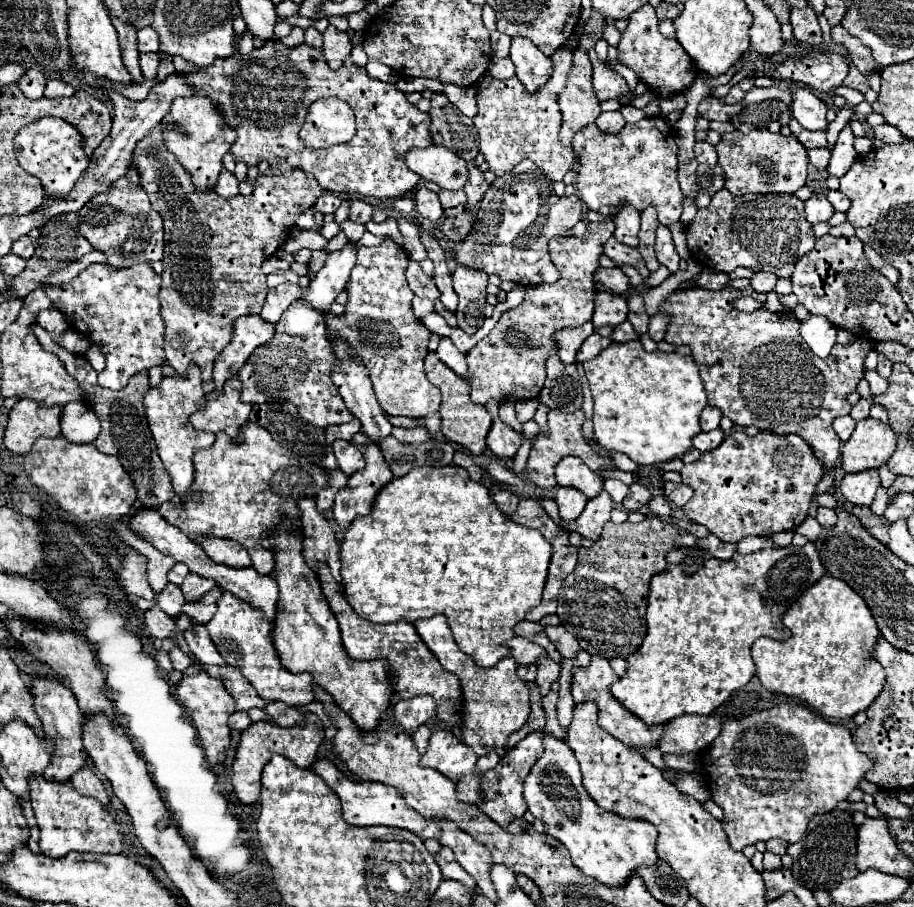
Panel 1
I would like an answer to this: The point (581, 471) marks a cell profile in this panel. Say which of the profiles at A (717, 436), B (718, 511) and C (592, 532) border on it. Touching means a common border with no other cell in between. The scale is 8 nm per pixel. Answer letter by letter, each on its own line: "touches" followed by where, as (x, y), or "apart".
A: apart
B: apart
C: touches (596, 495)

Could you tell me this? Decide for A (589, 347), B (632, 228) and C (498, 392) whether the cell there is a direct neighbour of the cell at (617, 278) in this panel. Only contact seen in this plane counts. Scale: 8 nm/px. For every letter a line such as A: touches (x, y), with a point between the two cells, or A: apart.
A: apart
B: apart
C: touches (593, 275)

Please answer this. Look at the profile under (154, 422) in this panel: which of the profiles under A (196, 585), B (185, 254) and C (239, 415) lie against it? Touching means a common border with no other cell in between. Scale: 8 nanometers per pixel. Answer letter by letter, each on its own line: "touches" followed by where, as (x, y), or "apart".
A: apart
B: touches (187, 368)
C: touches (195, 411)

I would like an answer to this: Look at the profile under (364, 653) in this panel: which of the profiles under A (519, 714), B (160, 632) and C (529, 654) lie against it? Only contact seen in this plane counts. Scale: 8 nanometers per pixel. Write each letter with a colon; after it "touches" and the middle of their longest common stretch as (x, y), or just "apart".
A: touches (447, 671)
B: apart
C: apart

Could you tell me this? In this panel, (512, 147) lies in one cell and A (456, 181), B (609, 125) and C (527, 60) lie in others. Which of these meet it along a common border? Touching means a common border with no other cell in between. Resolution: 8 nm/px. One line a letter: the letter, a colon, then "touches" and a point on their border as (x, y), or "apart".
A: apart
B: apart
C: touches (523, 85)

